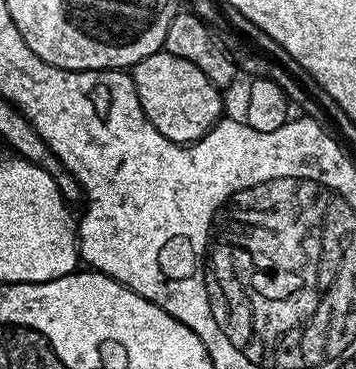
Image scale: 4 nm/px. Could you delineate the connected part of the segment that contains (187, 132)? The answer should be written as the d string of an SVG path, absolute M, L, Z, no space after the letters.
M163 50L133 65L132 75L134 78L134 89L140 98L140 106L142 107L143 114L149 118L152 126L156 126L156 130L160 130L160 134L164 134L164 138L168 138L172 142L176 142L177 144L194 143L213 124L217 124L223 115L223 93L200 70L196 70L196 66L192 66L192 62L188 62L184 58L176 58Z

